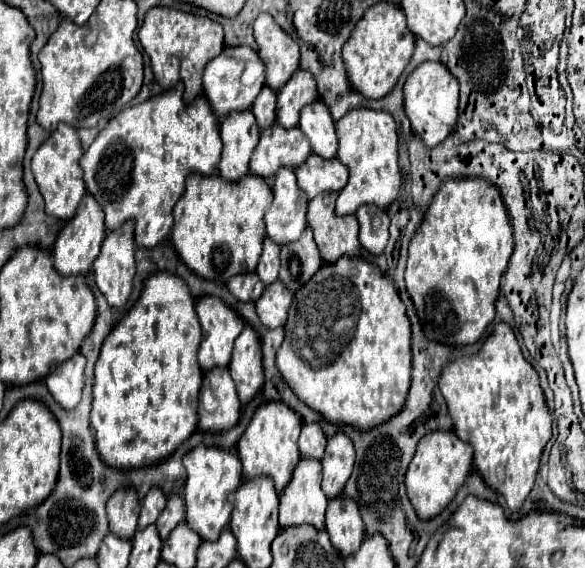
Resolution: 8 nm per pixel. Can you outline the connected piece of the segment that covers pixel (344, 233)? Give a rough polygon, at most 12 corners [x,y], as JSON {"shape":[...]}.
{"shape":[[337,193],[309,201],[321,259],[359,255],[355,215],[335,215]]}

